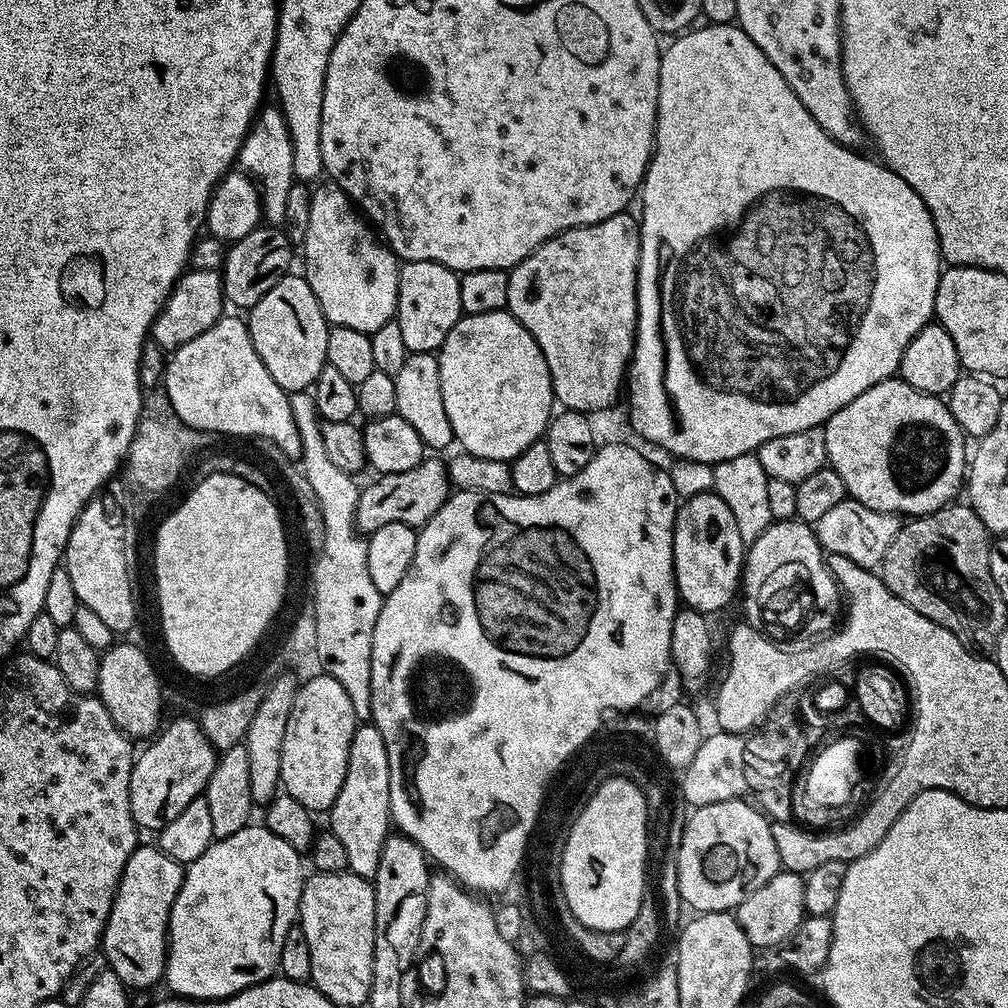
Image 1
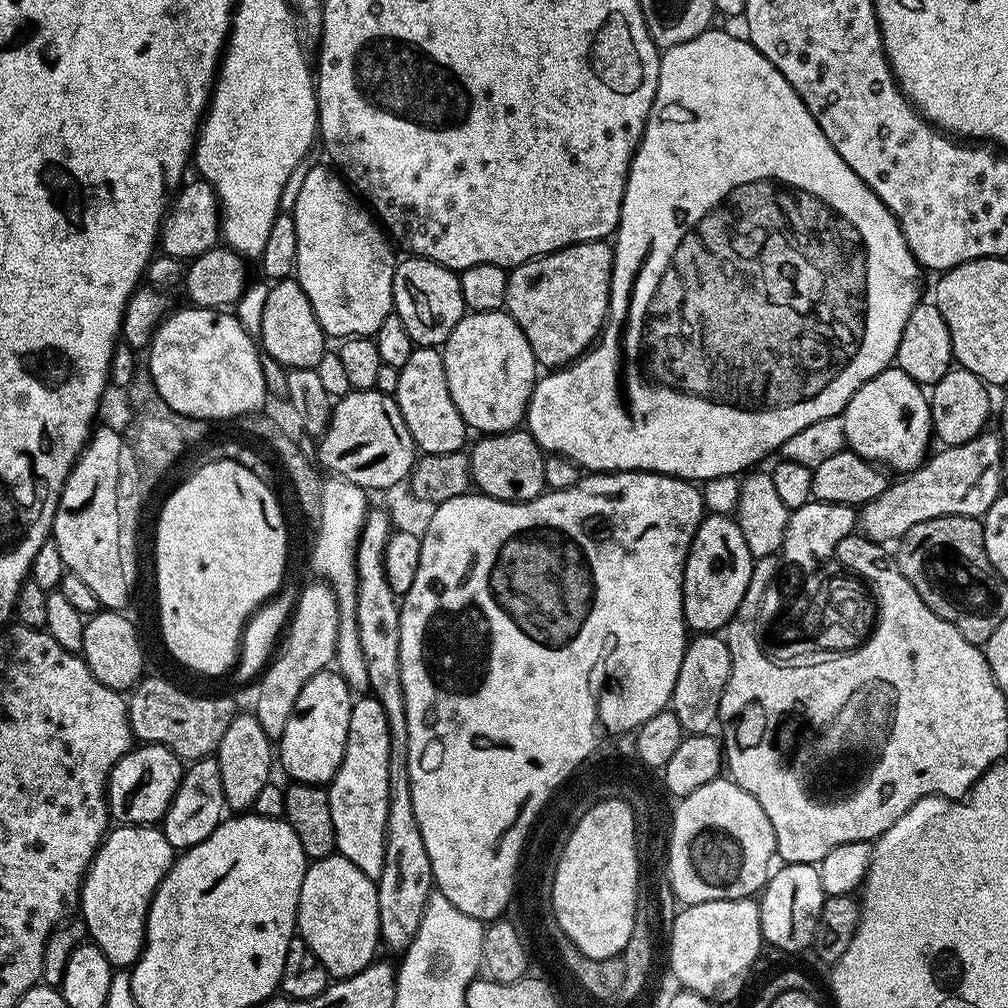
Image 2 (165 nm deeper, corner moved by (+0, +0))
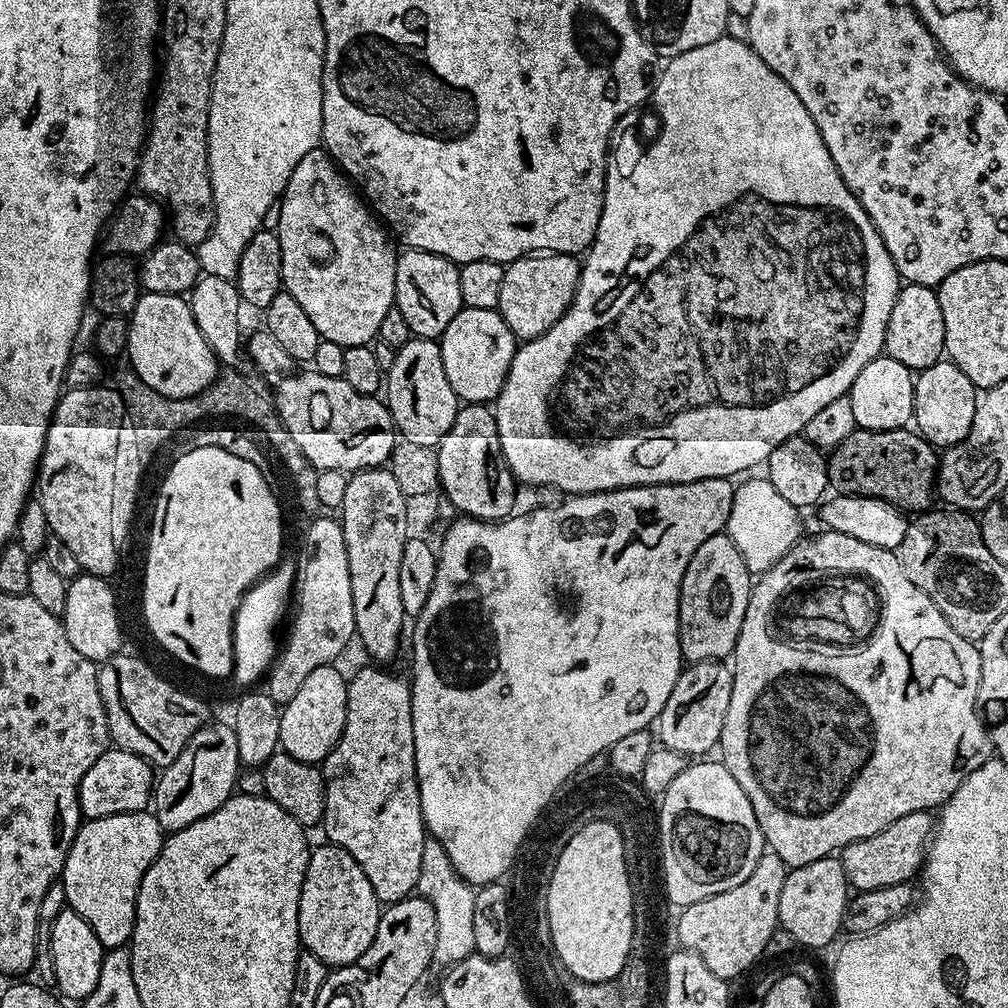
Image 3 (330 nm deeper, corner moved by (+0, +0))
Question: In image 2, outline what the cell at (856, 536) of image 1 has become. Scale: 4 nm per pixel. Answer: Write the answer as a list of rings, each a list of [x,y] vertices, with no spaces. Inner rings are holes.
[[[985,430],[975,440],[965,444],[953,444],[939,449],[941,452],[929,455],[920,467],[907,473],[897,482],[889,483],[888,489],[869,504],[863,505],[858,512],[858,528],[869,540],[877,542],[899,541],[911,528],[918,526],[918,522],[930,522],[930,518],[943,516],[974,516],[983,517],[990,510],[990,506],[1002,495],[1002,454],[1006,450],[1000,443],[1000,437],[995,431]]]

